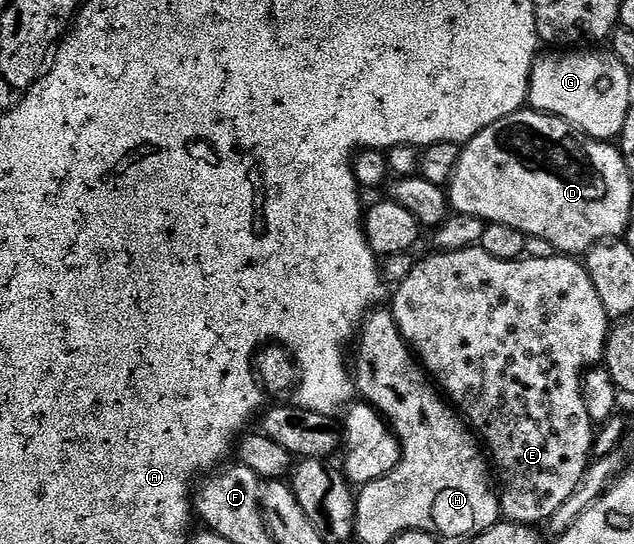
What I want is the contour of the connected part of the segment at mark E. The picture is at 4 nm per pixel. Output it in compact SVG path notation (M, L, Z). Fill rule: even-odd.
M480 246L466 247L460 251L442 251L431 255L429 259L421 260L400 281L399 288L395 291L395 300L389 304L389 310L395 316L401 337L423 364L424 371L485 448L490 466L493 468L494 478L497 480L499 510L502 518L506 522L515 524L546 524L561 505L573 496L592 462L591 446L595 440L596 428L593 426L588 410L585 409L585 401L582 400L582 383L583 376L591 368L598 368L604 362L609 332L605 305L601 305L601 297L597 297L597 289L593 289L593 281L589 277L586 266L578 258L569 255L557 253L553 257L544 259L523 257L516 262L509 262L490 256Z

